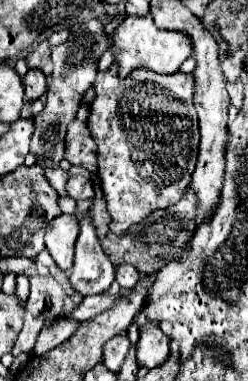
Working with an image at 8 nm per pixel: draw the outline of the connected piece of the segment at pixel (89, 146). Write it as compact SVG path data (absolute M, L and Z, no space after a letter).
M73 120L67 126L65 136L65 160L75 166L83 166L89 172L97 172L97 156L95 156L95 142L89 136L87 124Z

